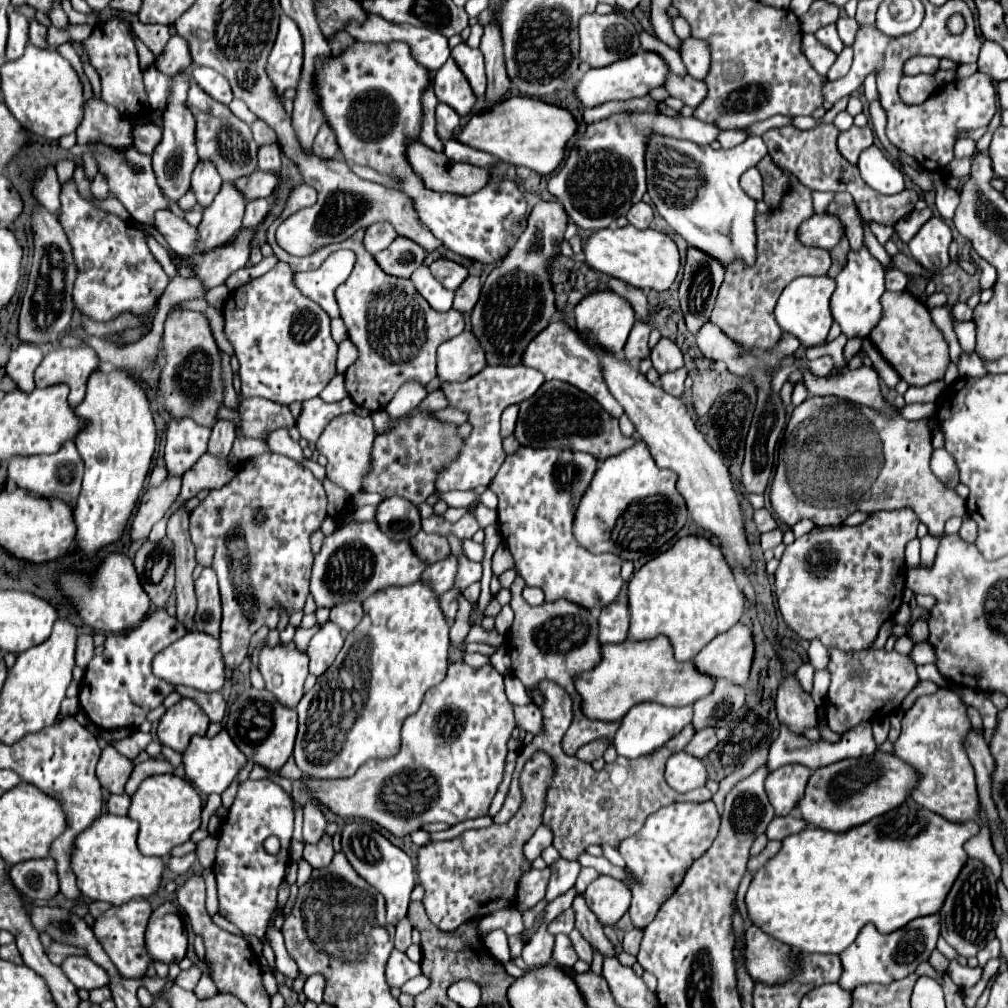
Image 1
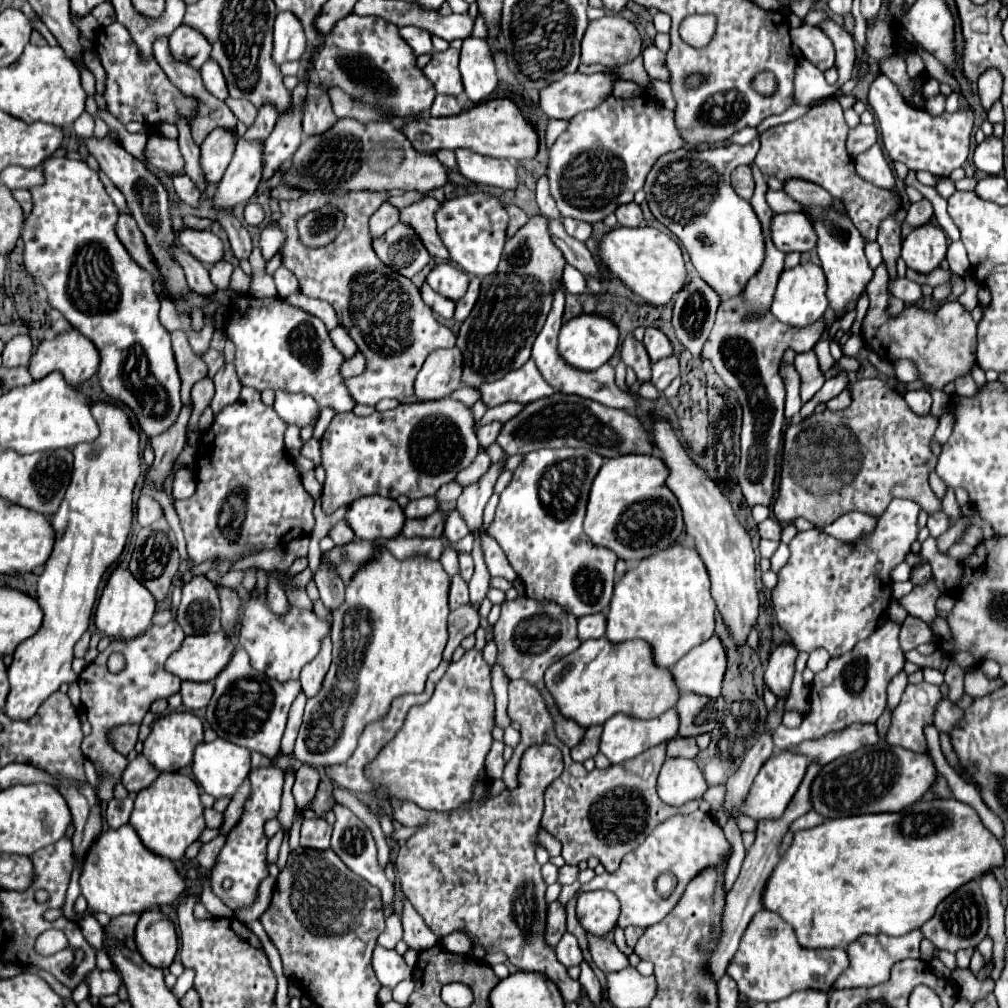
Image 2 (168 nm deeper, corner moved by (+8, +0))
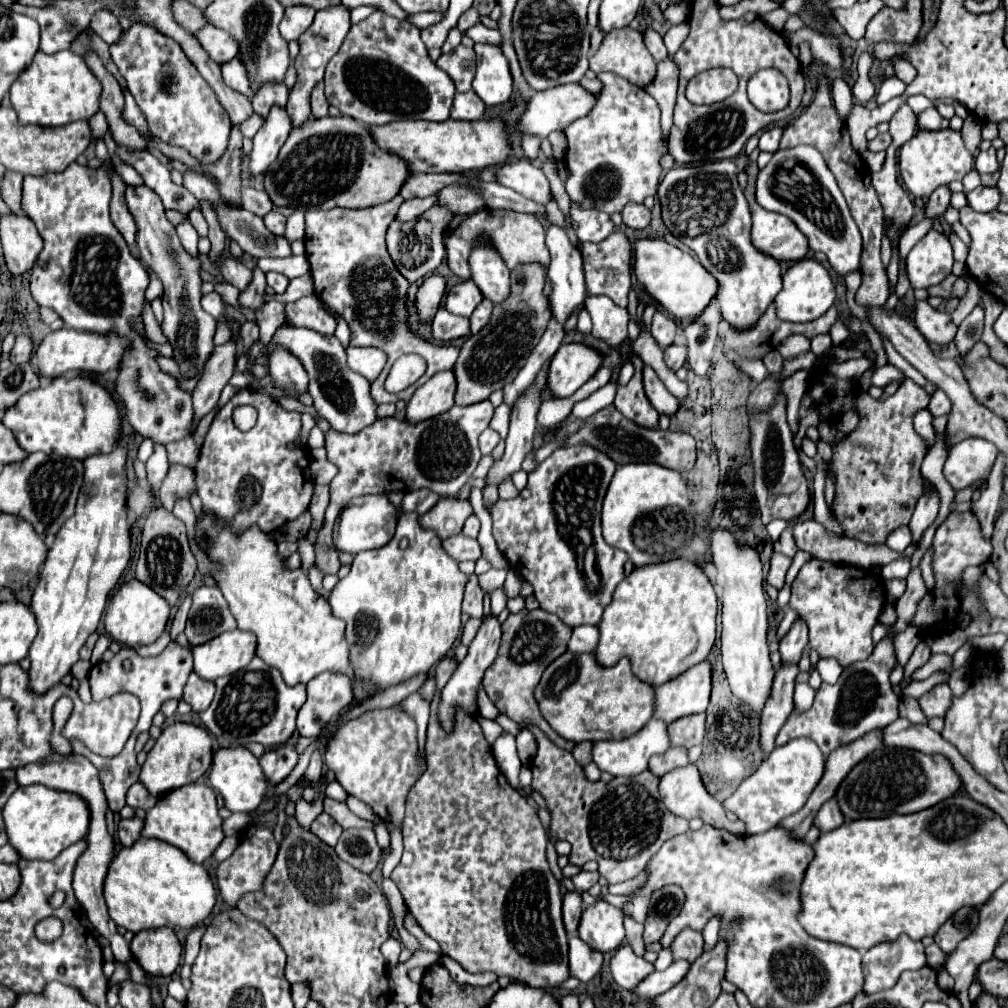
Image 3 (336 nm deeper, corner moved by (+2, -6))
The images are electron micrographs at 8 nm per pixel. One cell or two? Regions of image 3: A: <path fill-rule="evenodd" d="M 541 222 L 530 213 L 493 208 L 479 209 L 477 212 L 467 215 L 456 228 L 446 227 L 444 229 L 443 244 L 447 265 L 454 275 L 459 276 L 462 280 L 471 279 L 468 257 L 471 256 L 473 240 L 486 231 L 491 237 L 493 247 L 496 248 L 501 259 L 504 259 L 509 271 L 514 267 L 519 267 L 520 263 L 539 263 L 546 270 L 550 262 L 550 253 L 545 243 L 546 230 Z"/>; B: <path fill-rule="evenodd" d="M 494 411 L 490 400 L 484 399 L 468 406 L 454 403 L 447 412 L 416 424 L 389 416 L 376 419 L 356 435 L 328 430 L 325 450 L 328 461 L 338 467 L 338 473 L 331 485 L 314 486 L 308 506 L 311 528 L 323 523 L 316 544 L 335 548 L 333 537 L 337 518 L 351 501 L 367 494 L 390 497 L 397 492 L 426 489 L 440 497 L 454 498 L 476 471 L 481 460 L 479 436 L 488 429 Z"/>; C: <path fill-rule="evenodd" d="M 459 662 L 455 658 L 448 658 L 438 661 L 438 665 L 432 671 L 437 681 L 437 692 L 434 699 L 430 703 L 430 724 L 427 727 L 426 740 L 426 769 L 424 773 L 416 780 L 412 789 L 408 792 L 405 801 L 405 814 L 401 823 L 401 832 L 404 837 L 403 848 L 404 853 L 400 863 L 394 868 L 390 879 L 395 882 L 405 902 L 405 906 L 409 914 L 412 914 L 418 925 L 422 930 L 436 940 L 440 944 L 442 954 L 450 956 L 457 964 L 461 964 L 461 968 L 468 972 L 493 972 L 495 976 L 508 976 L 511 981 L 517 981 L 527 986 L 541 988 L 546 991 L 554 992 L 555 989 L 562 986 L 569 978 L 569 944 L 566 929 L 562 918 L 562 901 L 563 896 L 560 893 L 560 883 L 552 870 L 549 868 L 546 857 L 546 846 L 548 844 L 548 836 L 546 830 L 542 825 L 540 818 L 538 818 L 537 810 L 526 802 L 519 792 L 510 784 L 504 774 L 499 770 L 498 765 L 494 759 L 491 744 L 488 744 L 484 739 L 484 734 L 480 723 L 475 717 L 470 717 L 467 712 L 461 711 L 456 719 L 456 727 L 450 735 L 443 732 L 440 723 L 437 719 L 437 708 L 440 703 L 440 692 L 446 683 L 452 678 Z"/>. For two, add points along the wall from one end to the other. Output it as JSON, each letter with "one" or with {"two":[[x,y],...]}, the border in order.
{"A":"one","B":{"two":[[329,485],[329,502],[323,514],[323,522]]},"C":"one"}

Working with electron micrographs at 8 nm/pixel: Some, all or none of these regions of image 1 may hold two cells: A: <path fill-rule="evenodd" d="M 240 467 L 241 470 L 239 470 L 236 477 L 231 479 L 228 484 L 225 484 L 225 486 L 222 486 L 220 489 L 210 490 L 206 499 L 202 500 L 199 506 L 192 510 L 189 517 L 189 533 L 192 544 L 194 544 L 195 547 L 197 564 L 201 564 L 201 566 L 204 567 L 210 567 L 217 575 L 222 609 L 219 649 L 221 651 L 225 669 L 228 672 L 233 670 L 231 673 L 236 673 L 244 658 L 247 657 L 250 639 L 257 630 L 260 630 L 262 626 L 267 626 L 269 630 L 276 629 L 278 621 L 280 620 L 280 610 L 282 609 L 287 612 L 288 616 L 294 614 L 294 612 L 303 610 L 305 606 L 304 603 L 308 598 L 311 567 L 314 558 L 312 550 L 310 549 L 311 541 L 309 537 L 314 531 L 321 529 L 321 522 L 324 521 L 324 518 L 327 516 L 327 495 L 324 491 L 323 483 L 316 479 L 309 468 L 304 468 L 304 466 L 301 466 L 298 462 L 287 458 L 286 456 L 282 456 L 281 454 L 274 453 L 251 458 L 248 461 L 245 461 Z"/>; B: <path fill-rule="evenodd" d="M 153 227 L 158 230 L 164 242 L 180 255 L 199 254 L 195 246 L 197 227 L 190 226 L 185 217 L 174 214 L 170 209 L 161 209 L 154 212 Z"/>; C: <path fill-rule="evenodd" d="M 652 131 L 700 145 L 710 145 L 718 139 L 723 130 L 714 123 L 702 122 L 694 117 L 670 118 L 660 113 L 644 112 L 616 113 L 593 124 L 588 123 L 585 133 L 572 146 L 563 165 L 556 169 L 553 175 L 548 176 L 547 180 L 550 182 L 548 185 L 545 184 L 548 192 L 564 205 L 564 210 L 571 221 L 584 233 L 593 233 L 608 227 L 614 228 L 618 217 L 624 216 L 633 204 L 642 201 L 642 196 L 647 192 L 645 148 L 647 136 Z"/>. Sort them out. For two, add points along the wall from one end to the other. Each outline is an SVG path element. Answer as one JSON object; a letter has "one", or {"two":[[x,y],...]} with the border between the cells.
{"A":"one","B":"one","C":"one"}

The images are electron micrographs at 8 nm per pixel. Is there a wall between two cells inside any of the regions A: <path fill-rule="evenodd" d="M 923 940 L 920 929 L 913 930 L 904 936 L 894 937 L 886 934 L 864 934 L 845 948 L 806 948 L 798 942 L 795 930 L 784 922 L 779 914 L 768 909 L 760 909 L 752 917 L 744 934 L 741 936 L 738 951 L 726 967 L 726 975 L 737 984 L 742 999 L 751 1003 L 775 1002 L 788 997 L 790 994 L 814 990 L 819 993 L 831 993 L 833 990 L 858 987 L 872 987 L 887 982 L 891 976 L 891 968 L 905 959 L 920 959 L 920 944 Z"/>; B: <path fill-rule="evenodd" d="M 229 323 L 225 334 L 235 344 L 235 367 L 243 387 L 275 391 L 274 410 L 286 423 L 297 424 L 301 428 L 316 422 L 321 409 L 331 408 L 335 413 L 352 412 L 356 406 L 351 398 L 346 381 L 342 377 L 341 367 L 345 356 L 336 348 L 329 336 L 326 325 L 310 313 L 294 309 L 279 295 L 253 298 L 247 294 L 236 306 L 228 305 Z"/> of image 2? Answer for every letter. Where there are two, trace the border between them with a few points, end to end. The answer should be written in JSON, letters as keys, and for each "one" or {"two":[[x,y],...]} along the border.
{"A":{"two":[[845,949],[848,967],[836,980],[832,986],[833,989]]},"B":{"two":[[275,391],[283,388],[293,392],[305,393],[315,401],[320,409]]}}

